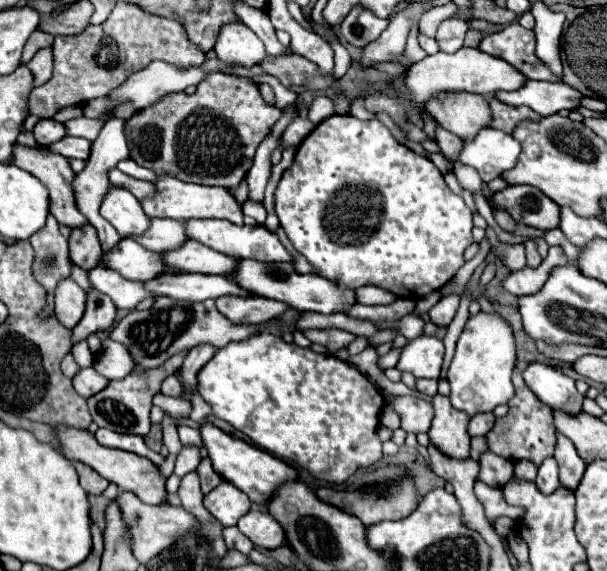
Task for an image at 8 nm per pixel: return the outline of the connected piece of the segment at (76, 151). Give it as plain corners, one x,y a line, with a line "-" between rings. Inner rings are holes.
66,136
60,142
48,146
48,150
54,152
54,154
62,154
66,158
82,158
82,160
86,160
90,156
90,140

